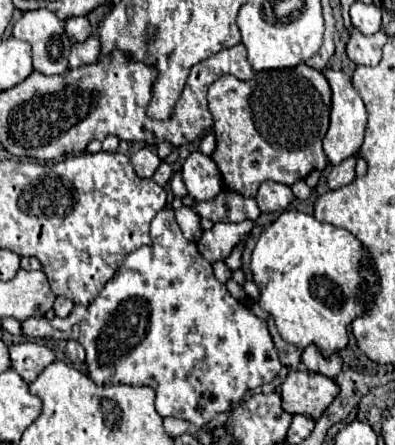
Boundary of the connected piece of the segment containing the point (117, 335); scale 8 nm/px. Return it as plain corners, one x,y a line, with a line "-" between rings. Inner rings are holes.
164,207
160,209
160,213
156,213
156,217
152,219
152,225
150,225
150,237
152,237
152,245
150,247
140,247
136,251
132,251
124,265
116,271
116,275
104,285
102,293
90,303
90,305
76,305
72,309
72,313
66,317
66,319
60,319
60,317
54,317
52,321
46,321
44,317
28,317
24,319
20,325
22,325
22,335
24,337
52,337
52,339
74,339
78,343
84,345
86,349
86,367
88,367
88,373
90,377
98,383
98,385
116,385
116,383
126,383
126,385
150,385
156,389
156,411
162,415
162,417
176,417
176,419
186,419
190,421
192,425
196,425
198,429
208,425
218,413
228,413
230,411
230,405
236,403
236,401
242,401
242,397
246,395
246,391
252,391
264,383
270,383
278,371
282,369
280,365
280,359
278,359
278,353
276,353
276,347
272,343
272,337
270,337
270,331
268,331
268,323
264,319
258,319
244,303
240,303
238,299
234,299
226,285
220,283
216,277
214,277
214,271
212,271
212,263
204,261
204,257
200,257
200,251
196,249
196,243
186,239
174,219
174,209
170,207

